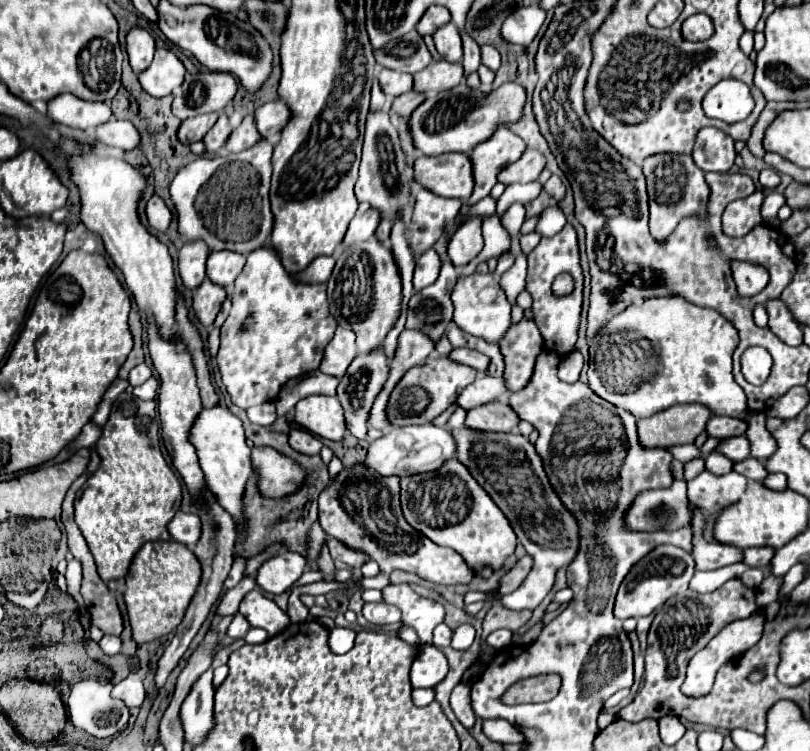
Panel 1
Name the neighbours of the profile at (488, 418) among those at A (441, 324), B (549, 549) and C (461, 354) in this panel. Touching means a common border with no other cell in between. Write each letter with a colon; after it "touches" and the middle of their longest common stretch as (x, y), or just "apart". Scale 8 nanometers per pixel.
A: apart
B: touches (489, 430)
C: apart

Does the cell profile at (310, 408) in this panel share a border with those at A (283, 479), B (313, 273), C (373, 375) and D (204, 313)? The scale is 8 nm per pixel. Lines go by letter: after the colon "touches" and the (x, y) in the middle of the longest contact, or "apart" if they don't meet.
A: apart
B: apart
C: touches (343, 414)
D: apart

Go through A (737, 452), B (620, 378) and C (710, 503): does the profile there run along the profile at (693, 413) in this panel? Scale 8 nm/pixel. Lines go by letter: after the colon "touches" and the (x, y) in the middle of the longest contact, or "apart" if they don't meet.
A: apart
B: touches (680, 403)
C: apart

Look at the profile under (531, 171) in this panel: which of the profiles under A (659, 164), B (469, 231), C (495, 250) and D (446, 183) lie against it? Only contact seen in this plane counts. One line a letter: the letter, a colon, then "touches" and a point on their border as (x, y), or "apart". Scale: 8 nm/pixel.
A: apart
B: apart
C: apart
D: apart

